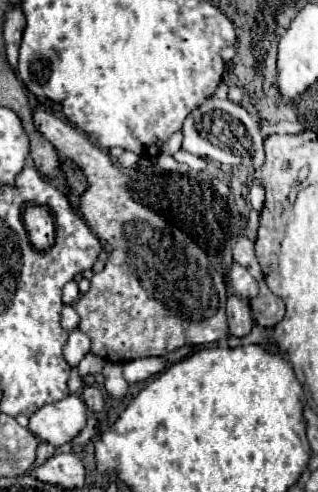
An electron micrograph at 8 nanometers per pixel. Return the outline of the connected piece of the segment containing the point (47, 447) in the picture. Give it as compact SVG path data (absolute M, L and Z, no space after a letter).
M40 442L37 452L36 452L36 462L34 463L35 467L39 467L46 460L48 460L54 453L55 447L47 442Z

